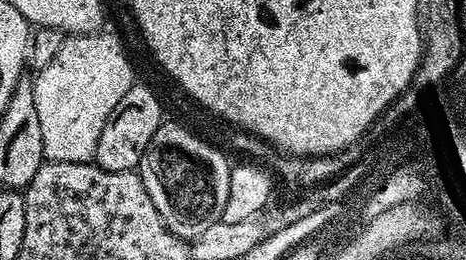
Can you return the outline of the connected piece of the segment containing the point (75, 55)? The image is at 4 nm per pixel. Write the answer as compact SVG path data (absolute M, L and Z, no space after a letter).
M70 35L63 42L59 54L55 54L53 61L36 73L33 93L35 110L39 110L39 127L43 130L43 154L46 161L90 163L96 157L103 126L107 126L115 106L119 106L123 94L127 94L127 90L131 90L131 86L135 83L133 64L129 61L124 46L115 37L105 35Z

